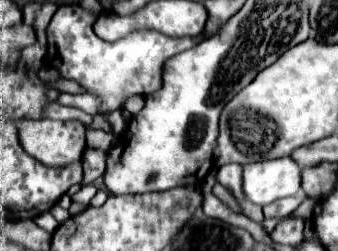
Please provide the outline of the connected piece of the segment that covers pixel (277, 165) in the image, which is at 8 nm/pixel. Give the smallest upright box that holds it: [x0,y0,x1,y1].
[243,158,301,206]

